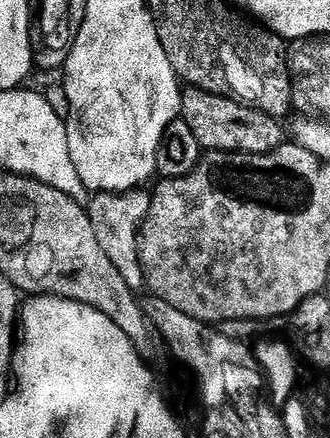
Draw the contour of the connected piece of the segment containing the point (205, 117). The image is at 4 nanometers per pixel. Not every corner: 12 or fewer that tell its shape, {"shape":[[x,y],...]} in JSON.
{"shape":[[182,95],[202,149],[268,157],[278,121],[232,98]]}

